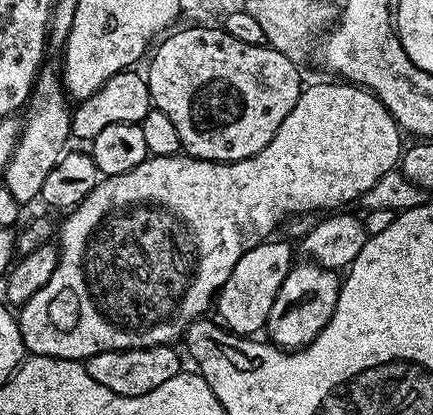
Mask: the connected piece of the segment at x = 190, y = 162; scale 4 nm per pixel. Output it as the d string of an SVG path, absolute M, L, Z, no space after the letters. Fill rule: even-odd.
M337 83L341 85L313 85L302 88L301 97L291 107L287 119L275 131L271 143L263 147L255 155L238 161L204 161L198 157L178 155L175 157L145 158L139 167L127 171L123 175L105 177L98 180L97 185L87 195L87 199L79 202L75 208L68 210L66 219L59 225L59 263L55 267L55 275L47 279L47 287L39 287L35 295L26 305L20 306L19 324L21 326L21 338L26 350L34 357L58 357L68 361L84 362L85 358L102 353L103 351L119 351L120 349L142 349L143 347L159 347L160 345L173 345L184 334L189 324L195 320L204 318L205 313L210 312L218 291L227 283L227 275L235 268L235 263L251 247L258 245L260 241L268 241L274 236L273 233L286 219L298 215L311 215L315 209L321 211L335 211L345 207L348 201L356 202L371 187L375 187L382 175L387 171L398 168L403 144L401 145L402 130L399 128L393 116L387 111L380 99L374 93L360 87L354 87L349 83Z

